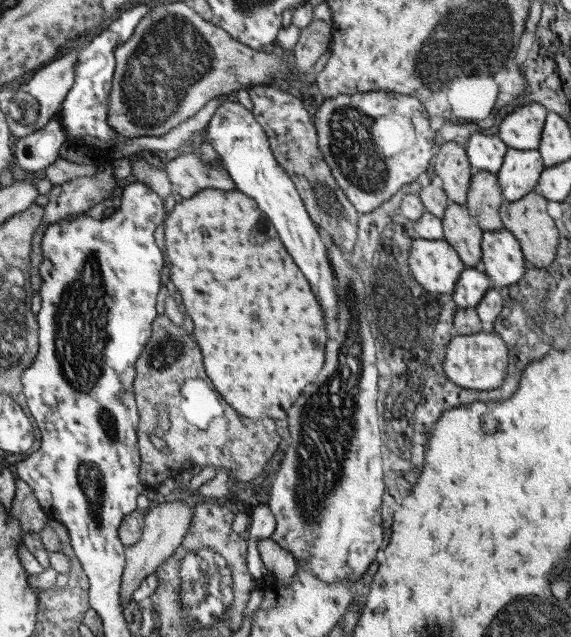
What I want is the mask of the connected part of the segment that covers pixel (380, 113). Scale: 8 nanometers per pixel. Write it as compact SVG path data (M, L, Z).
M375 91L364 92L354 95L338 94L326 100L320 100L316 103L316 114L314 116L314 127L316 127L318 135L318 147L324 162L331 170L334 180L337 182L338 188L345 194L348 202L354 205L357 212L360 214L370 213L380 207L385 202L388 202L397 192L404 186L416 182L416 179L421 173L425 173L430 163L432 163L433 150L432 147L436 143L435 137L437 132L430 127L429 117L425 107L418 101L418 98L411 95L399 94L396 92Z

